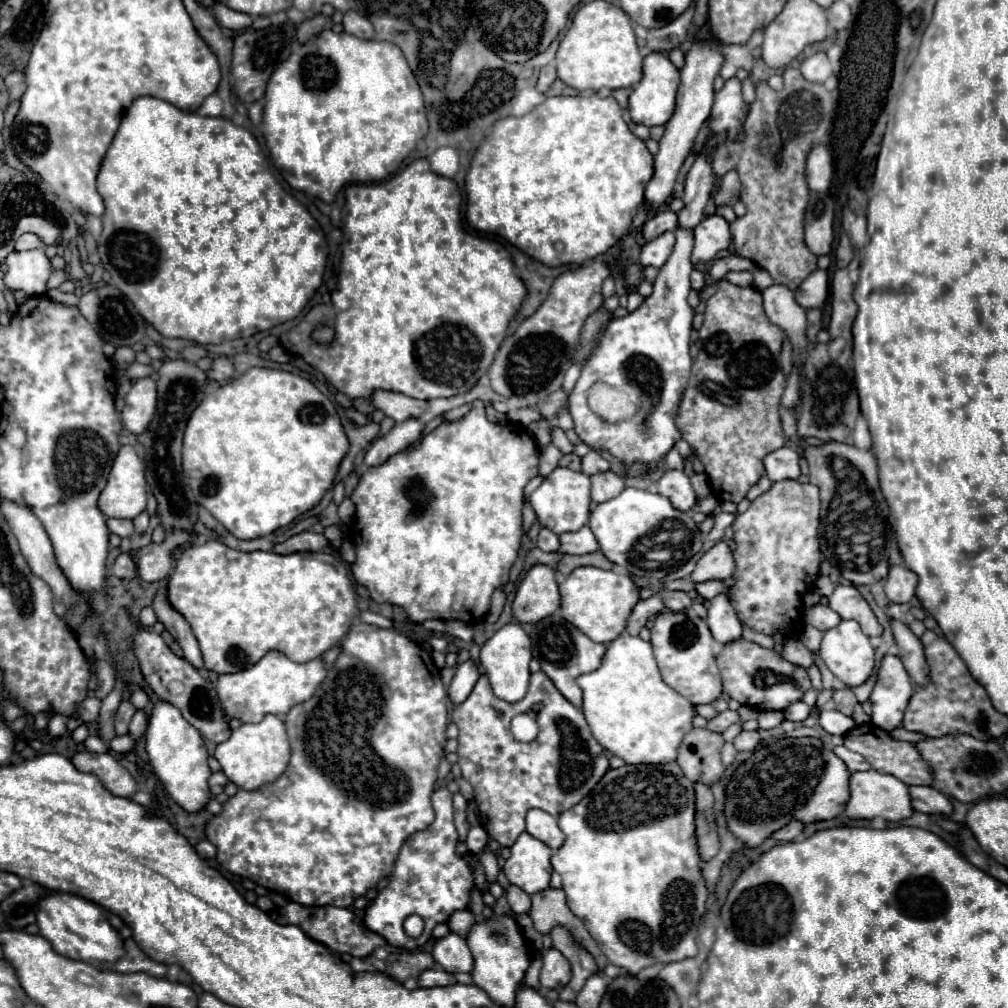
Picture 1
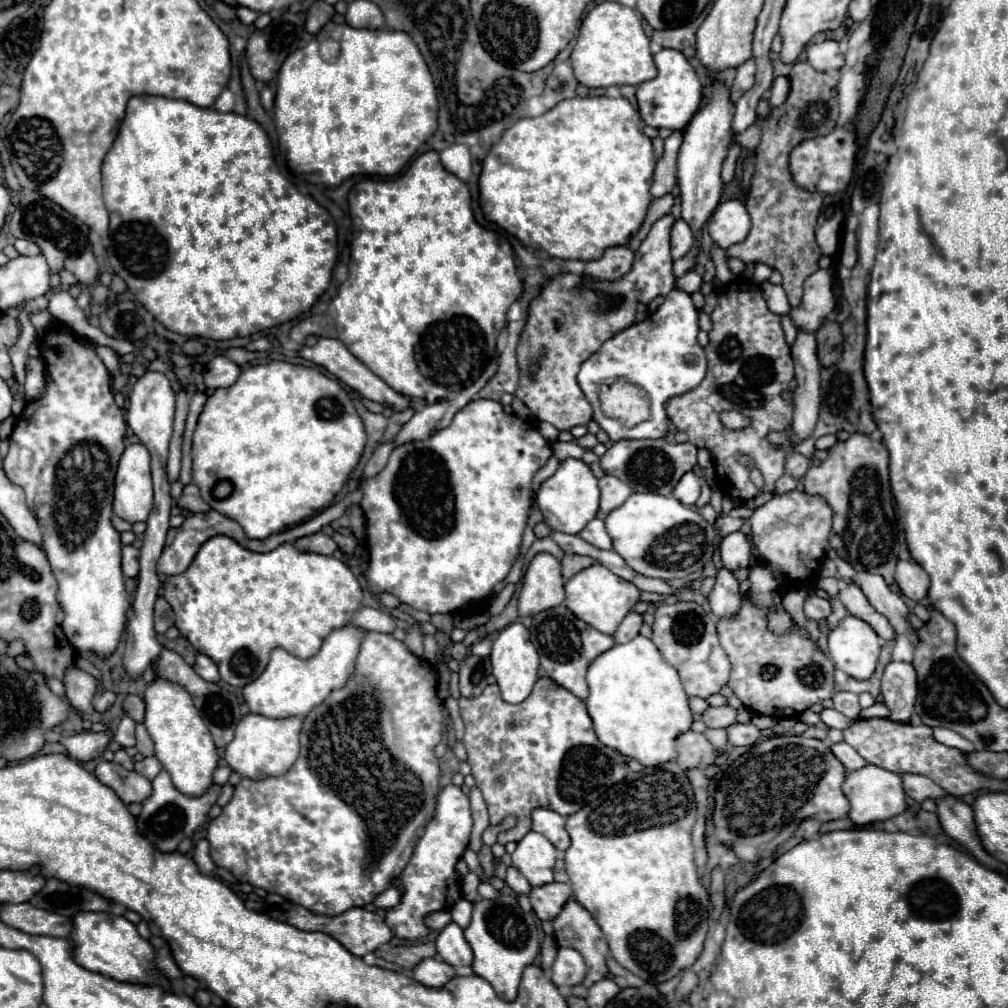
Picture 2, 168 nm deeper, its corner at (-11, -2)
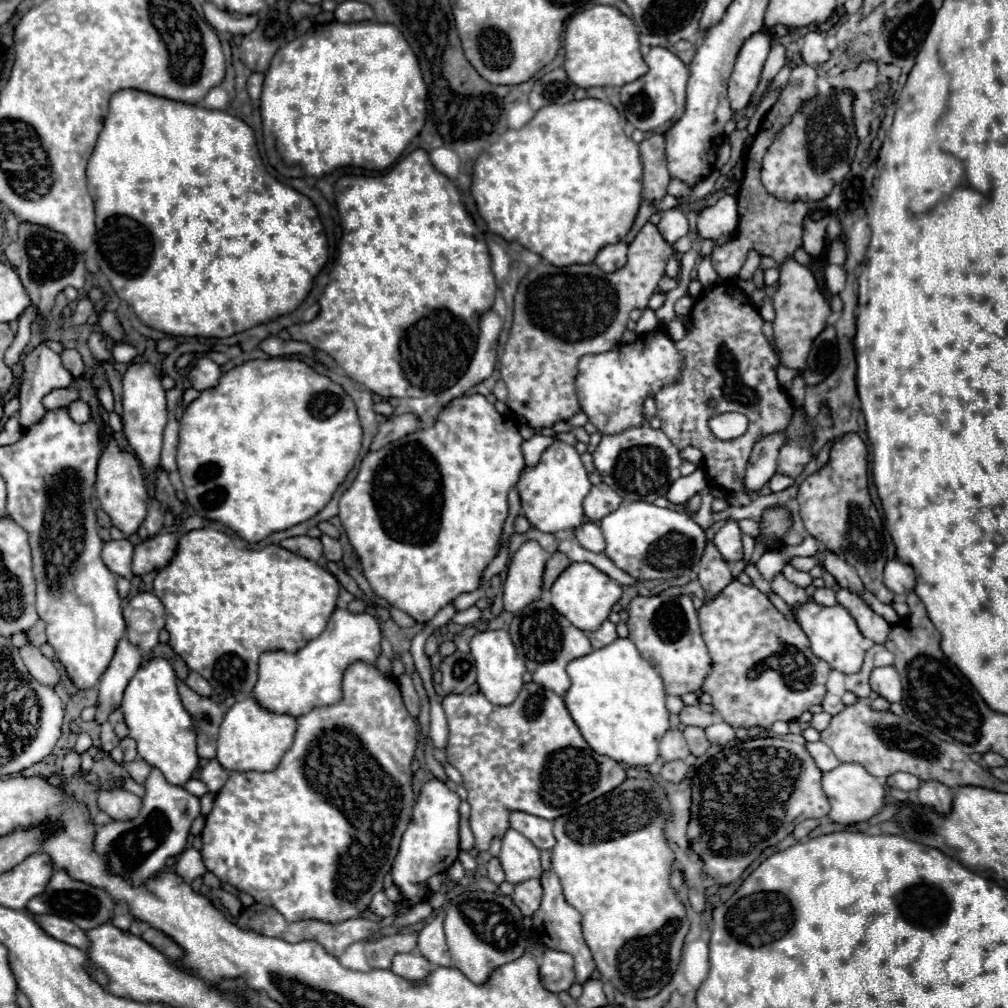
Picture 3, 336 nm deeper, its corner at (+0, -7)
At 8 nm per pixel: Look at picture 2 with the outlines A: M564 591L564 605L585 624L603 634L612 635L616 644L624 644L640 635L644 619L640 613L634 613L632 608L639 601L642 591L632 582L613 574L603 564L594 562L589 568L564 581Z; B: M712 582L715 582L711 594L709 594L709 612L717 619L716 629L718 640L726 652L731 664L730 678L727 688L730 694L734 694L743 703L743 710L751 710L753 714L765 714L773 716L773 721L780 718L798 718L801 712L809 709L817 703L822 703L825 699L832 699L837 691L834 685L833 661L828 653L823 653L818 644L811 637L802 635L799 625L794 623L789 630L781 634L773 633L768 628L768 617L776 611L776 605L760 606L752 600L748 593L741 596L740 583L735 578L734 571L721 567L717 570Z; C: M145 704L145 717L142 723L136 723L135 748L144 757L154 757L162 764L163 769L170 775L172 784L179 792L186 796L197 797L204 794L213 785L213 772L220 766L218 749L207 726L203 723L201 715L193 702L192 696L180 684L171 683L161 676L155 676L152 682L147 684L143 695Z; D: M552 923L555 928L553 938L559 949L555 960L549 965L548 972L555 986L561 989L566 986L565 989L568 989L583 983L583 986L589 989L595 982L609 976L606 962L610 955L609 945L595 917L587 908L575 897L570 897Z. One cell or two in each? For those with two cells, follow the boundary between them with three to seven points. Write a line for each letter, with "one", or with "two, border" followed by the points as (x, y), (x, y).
A: two, border (631, 610), (621, 620), (612, 634)
B: two, border (742, 596), (737, 611), (717, 620)
C: two, border (142, 722), (153, 743), (154, 756)
D: two, border (559, 947), (572, 947), (582, 957), (586, 968), (582, 982)

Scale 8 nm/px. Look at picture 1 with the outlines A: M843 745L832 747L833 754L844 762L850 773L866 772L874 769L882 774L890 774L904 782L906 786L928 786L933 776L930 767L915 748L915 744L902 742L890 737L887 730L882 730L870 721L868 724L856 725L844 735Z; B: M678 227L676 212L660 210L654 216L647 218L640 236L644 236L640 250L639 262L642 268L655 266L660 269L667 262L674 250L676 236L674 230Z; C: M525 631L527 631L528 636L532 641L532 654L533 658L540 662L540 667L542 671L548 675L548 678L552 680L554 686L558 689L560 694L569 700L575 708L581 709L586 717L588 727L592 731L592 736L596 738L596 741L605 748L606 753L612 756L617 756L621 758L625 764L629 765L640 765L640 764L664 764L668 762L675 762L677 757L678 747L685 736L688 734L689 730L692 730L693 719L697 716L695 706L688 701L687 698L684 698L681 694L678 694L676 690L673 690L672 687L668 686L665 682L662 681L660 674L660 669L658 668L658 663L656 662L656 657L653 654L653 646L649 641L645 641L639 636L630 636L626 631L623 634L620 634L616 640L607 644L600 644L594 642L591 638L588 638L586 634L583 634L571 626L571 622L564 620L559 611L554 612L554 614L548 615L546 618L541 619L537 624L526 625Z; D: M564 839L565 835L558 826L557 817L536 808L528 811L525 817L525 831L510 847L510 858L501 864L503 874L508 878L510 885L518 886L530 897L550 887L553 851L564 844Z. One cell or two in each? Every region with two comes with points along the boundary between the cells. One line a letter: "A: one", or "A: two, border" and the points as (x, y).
A: two, border (842, 745), (859, 753), (872, 768)
B: two, border (672, 231), (664, 231), (644, 242)
C: two, border (607, 645), (599, 666), (592, 671), (582, 673), (575, 680), (582, 692), (581, 708)
D: two, border (524, 831), (543, 841), (553, 850)

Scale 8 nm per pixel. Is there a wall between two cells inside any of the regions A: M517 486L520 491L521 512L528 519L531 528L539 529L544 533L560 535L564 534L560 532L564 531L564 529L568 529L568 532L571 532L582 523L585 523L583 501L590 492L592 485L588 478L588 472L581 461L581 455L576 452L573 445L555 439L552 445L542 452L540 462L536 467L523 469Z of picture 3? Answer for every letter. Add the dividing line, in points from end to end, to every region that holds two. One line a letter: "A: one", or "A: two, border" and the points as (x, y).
A: one

